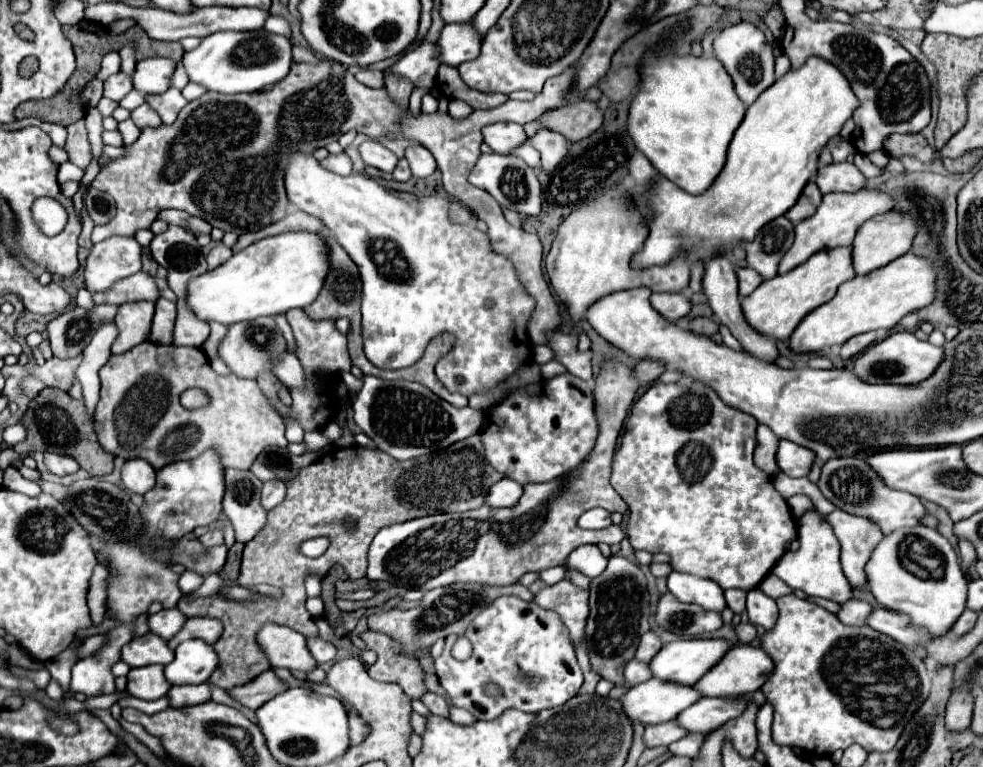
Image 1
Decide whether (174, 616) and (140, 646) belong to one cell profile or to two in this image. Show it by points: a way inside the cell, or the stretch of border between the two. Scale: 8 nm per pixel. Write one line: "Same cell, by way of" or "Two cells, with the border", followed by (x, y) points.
Two cells, with the border (150, 632), (160, 635), (163, 639), (166, 639), (168, 642)

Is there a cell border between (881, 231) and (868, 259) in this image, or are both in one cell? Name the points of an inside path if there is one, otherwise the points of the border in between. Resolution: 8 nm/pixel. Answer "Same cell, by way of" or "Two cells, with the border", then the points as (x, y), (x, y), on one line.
Same cell, by way of (881, 247)

